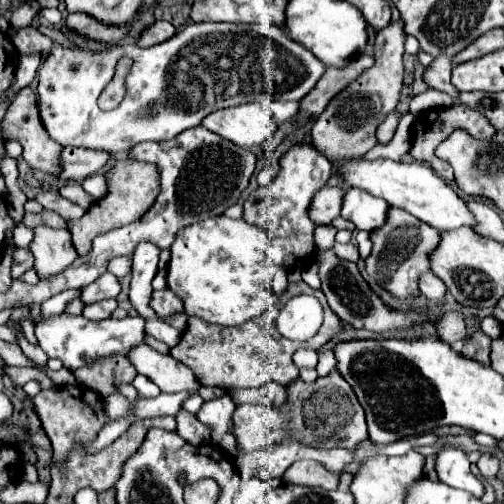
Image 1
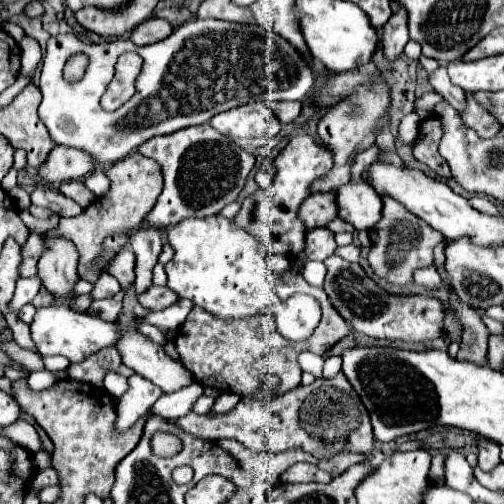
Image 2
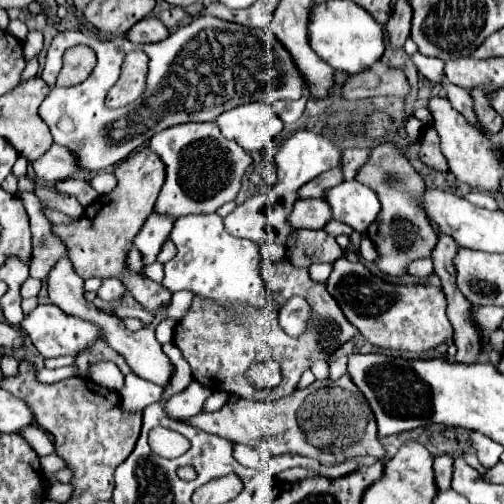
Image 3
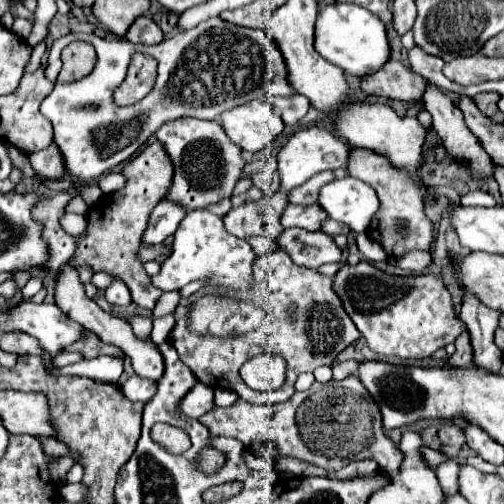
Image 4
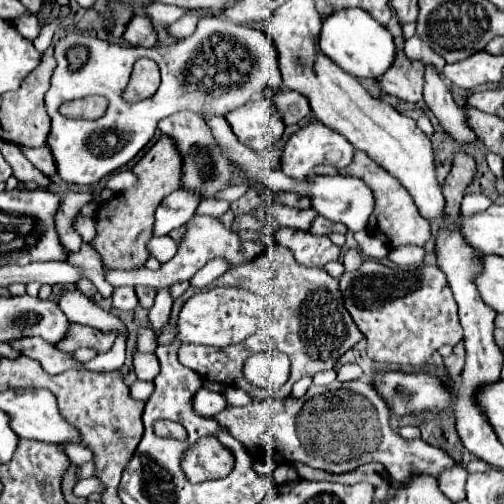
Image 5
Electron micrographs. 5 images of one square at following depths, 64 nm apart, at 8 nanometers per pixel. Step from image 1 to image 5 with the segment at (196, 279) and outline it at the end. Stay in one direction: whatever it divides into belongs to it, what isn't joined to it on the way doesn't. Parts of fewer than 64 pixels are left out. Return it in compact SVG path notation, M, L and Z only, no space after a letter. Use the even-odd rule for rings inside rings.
M194 214L194 216L186 223L187 231L184 242L178 244L178 252L176 256L162 264L160 270L152 272L148 268L136 268L136 270L112 270L106 280L112 284L112 286L152 286L152 288L160 288L160 286L172 286L174 282L180 282L180 280L190 280L210 258L216 258L216 256L222 256L226 258L232 266L238 266L244 262L244 256L240 252L240 238L238 234L226 230L225 226L219 221L219 219L211 216L201 216Z

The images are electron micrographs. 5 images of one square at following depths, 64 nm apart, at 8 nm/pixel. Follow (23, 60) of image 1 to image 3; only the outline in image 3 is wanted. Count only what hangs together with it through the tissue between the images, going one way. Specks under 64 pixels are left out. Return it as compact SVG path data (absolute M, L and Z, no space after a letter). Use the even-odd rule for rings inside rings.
M30 30L28 36L26 36L26 40L22 44L24 44L26 60L30 60L30 58L34 58L34 56L40 54L40 50L44 46L44 36L42 36L40 30Z

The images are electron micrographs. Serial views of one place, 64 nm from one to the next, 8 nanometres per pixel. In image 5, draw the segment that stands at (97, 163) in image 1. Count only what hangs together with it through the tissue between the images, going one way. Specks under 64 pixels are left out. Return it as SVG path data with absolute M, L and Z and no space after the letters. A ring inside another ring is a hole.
M20 146L20 150L22 150L22 154L24 154L40 172L44 172L48 178L56 176L56 164L54 164L52 154L48 152L46 146L42 146L42 148L26 148L26 146L22 148L22 146Z

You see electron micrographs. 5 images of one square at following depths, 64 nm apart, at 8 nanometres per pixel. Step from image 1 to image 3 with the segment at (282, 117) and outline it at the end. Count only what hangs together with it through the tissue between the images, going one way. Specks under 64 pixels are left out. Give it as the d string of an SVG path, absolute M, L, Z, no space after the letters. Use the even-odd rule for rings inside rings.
M302 96L300 100L276 100L272 104L272 108L280 116L282 122L286 122L286 124L296 122L306 108L306 96Z

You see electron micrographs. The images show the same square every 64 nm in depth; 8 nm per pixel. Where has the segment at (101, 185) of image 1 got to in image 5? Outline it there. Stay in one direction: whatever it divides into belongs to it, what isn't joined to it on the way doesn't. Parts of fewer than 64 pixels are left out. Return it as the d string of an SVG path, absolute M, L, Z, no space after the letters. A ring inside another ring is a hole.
M122 170L122 172L116 172L116 174L112 174L112 176L108 178L106 188L114 190L114 192L122 192L122 190L132 188L132 186L136 184L136 180L138 180L136 174L132 174L130 170Z

